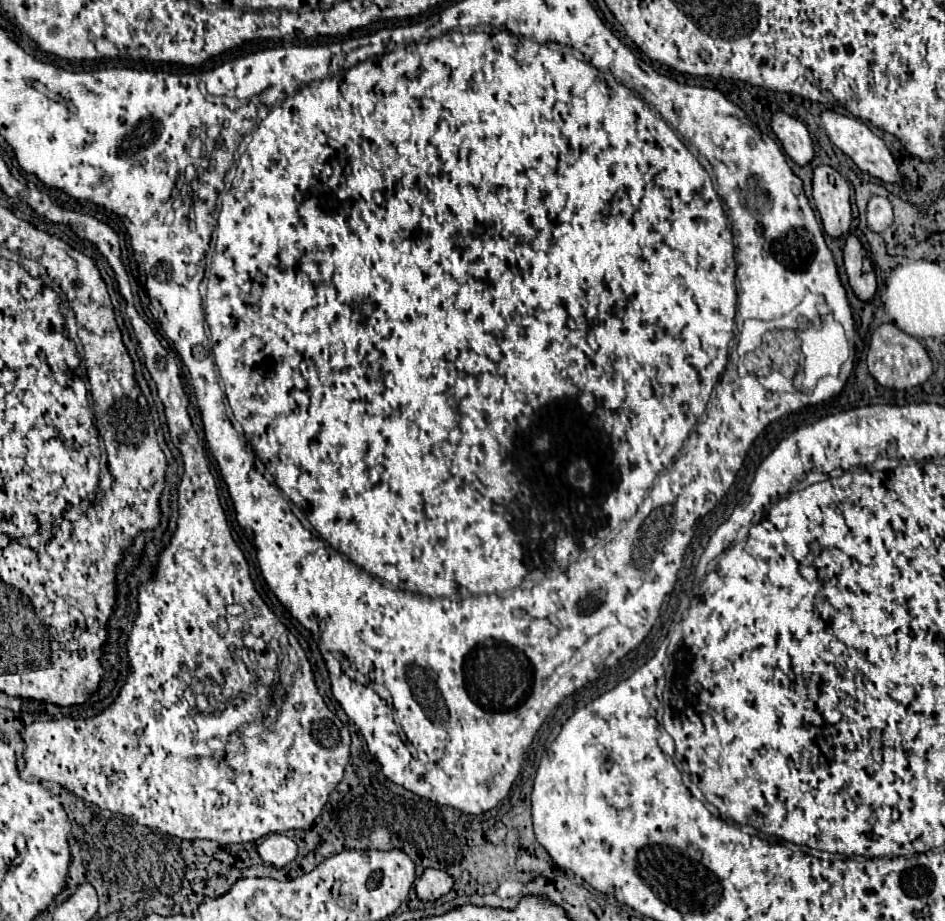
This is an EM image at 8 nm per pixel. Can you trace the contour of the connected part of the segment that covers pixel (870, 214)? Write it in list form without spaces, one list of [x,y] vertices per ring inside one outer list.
[[[871,198],[867,204],[867,228],[871,232],[883,232],[891,226],[893,222],[893,208],[889,204],[889,200],[885,198]]]

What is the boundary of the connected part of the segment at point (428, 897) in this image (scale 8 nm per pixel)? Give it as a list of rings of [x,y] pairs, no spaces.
[[[427,868],[423,872],[423,876],[415,882],[415,892],[417,892],[419,900],[433,902],[433,900],[439,900],[441,896],[445,896],[451,890],[451,886],[453,886],[453,880],[447,872]]]

